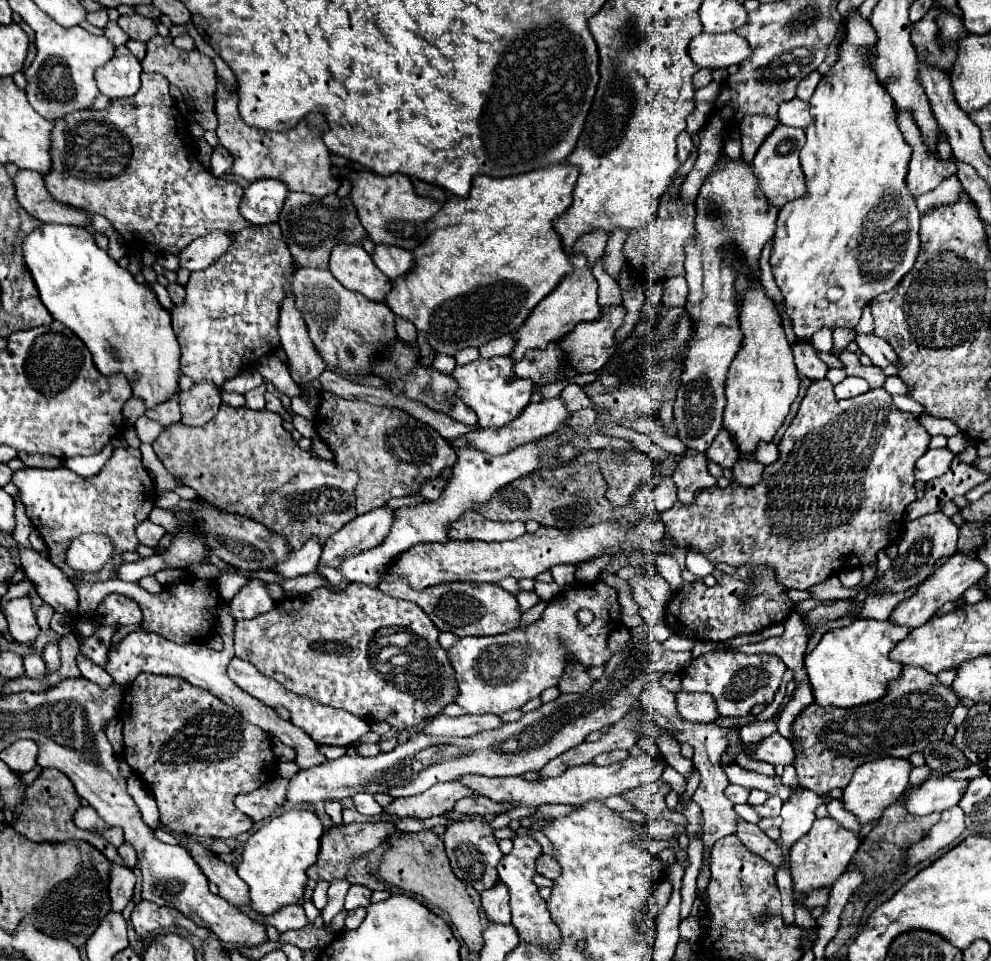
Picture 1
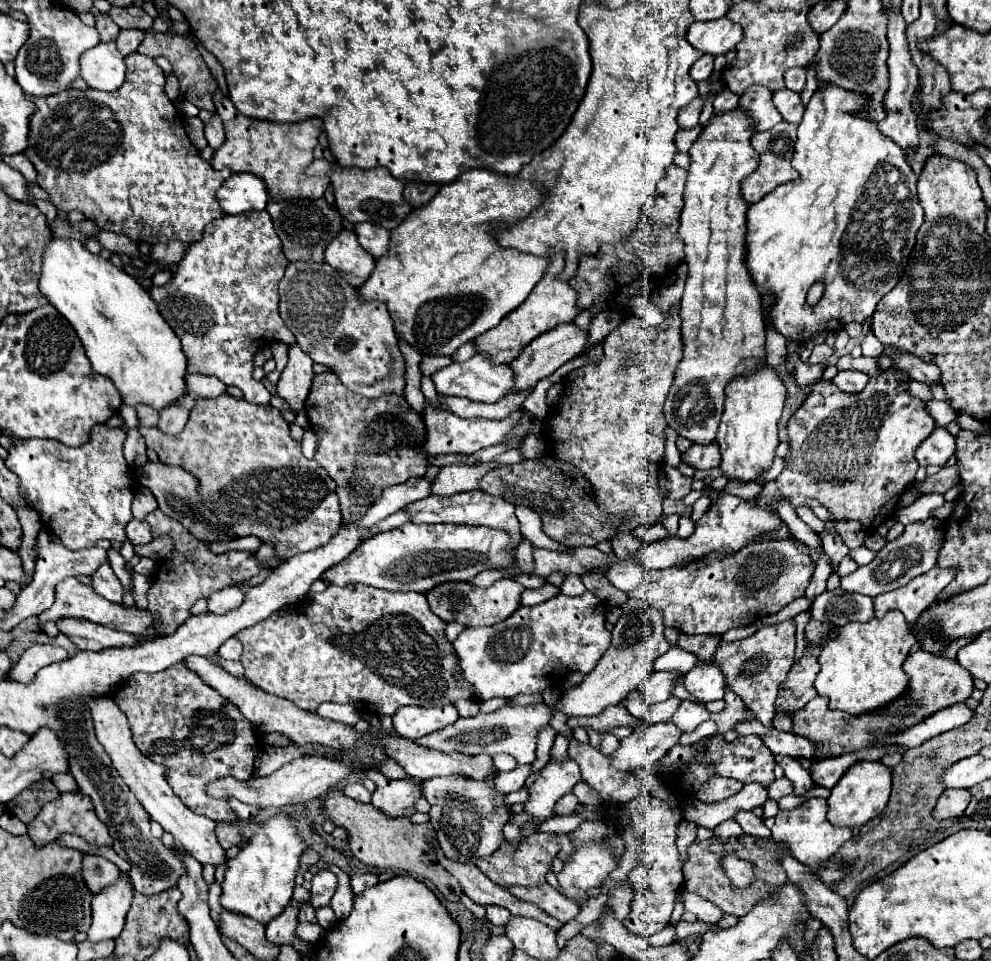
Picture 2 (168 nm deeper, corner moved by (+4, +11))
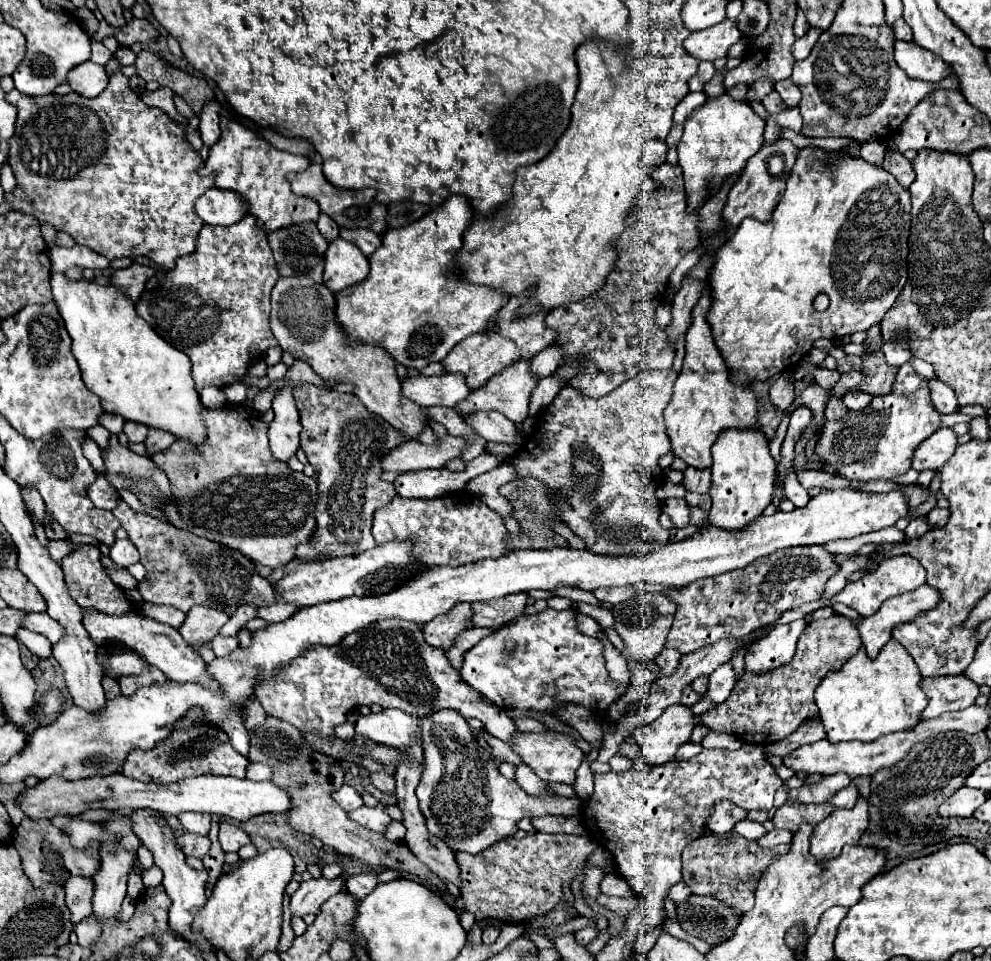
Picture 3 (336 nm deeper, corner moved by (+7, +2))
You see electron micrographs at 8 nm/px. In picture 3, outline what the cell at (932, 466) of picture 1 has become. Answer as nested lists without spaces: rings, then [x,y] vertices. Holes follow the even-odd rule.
[[[938,428],[920,448],[916,448],[912,458],[912,468],[916,472],[922,470],[940,470],[940,466],[952,456],[954,448],[958,446],[958,436],[952,428]]]

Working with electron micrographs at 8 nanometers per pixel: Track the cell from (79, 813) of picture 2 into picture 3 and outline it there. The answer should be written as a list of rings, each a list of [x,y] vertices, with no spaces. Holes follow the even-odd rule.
[[[24,818],[18,828],[14,828],[12,846],[18,850],[22,860],[22,870],[32,880],[34,888],[40,888],[46,882],[60,882],[62,880],[62,864],[64,870],[70,876],[84,876],[90,878],[100,868],[100,858],[96,856],[96,846],[90,846],[88,850],[74,848],[68,838],[60,832],[60,828],[54,828],[50,820],[30,820]]]

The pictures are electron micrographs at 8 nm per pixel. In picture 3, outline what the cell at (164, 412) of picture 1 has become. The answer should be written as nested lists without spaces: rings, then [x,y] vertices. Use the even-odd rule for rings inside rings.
[[[126,422],[124,434],[128,436],[128,442],[144,442],[148,436],[148,426],[138,424],[138,422]]]

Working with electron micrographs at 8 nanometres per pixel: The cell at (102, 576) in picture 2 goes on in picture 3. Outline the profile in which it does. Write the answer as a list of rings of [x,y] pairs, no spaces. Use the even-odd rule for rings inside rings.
[[[76,544],[74,550],[60,560],[60,568],[64,572],[64,580],[68,584],[70,596],[82,606],[82,608],[96,608],[98,612],[104,614],[114,614],[122,616],[122,612],[134,612],[136,604],[126,598],[124,590],[116,586],[104,572],[100,564],[100,550],[90,544]]]

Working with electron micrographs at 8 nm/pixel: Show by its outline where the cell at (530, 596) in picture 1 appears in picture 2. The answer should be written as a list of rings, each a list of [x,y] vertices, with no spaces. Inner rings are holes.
[[[517,575],[515,581],[521,583],[523,587],[527,587],[527,589],[531,589],[531,587],[537,589],[537,587],[543,587],[545,585],[545,579],[543,577],[537,577],[537,575]]]

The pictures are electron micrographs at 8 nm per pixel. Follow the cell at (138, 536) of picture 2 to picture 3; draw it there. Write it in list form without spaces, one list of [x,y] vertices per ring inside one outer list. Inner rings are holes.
[[[116,540],[110,546],[110,558],[120,568],[128,568],[130,564],[136,564],[140,560],[140,556],[138,556],[134,544],[130,544],[130,540]]]

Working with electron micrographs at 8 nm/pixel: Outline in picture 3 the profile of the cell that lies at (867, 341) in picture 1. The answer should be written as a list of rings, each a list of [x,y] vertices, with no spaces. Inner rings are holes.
[[[930,380],[928,382],[930,392],[932,392],[932,402],[940,414],[954,414],[960,410],[960,404],[952,392],[950,386],[946,386],[942,380]]]

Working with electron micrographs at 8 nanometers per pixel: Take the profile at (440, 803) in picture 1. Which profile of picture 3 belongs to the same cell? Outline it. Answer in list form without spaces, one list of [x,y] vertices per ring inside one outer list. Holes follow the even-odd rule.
[[[378,804],[374,808],[368,808],[368,806],[362,806],[358,808],[356,812],[348,812],[350,820],[354,820],[356,824],[372,830],[372,832],[384,832],[386,826],[392,822],[392,818],[386,814],[384,810],[384,804]]]

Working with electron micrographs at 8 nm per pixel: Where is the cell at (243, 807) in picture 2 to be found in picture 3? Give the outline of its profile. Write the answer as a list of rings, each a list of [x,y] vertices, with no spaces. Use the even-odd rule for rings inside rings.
[[[184,812],[184,814],[178,816],[178,820],[188,832],[194,832],[194,834],[200,834],[200,836],[208,834],[210,822],[212,822],[212,818],[208,814],[198,814],[198,812]]]

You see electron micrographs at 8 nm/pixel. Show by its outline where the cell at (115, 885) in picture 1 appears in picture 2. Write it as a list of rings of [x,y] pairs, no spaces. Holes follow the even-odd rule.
[[[97,855],[83,857],[83,877],[87,881],[87,887],[93,893],[99,893],[105,887],[117,883],[119,875],[121,875],[121,871],[113,861],[109,861],[105,857],[97,857]]]

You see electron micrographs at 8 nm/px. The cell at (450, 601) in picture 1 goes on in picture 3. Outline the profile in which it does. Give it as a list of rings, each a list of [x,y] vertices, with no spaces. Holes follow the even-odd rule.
[[[512,594],[512,596],[502,596],[490,602],[476,602],[472,604],[474,626],[486,626],[486,628],[500,628],[514,618],[518,618],[526,606],[528,594]]]

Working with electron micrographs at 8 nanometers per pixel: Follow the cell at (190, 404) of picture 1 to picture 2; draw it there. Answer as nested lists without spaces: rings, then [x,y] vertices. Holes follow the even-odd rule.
[[[189,391],[183,393],[175,403],[161,409],[161,421],[157,427],[169,435],[177,435],[179,431],[183,431],[183,427],[189,419],[189,413],[195,407],[195,401],[197,401],[197,397],[193,397]]]

